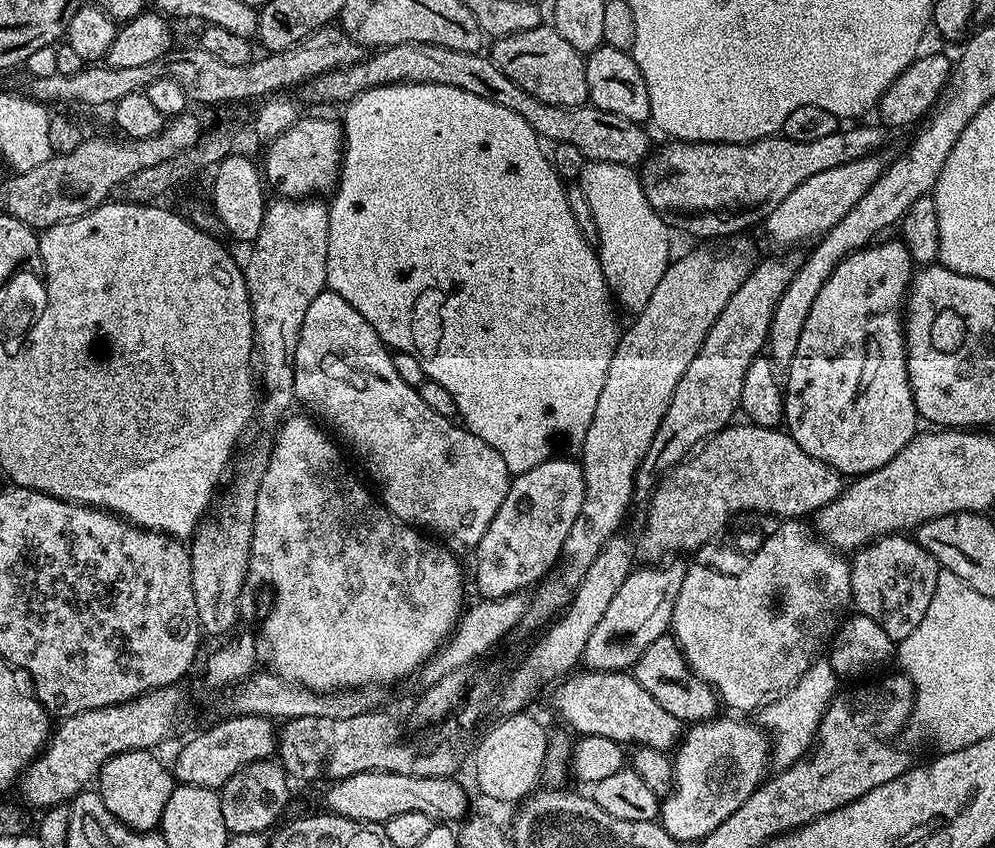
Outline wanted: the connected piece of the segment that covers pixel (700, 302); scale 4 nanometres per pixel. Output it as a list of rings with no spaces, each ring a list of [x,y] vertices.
[[[696,248],[684,257],[673,259],[668,265],[666,274],[662,274],[662,282],[654,286],[654,294],[650,294],[650,302],[640,312],[635,313],[629,328],[625,327],[616,344],[614,358],[610,358],[610,370],[606,374],[606,383],[602,386],[602,395],[598,398],[598,406],[594,406],[594,418],[590,418],[590,430],[586,430],[586,438],[582,449],[582,467],[584,469],[584,497],[582,510],[578,518],[574,518],[574,526],[570,526],[570,534],[566,534],[566,542],[562,553],[564,569],[559,569],[560,576],[553,575],[543,586],[535,589],[536,597],[531,597],[528,608],[520,620],[519,631],[532,632],[535,628],[543,629],[557,614],[563,613],[572,596],[578,590],[586,570],[590,570],[590,562],[598,558],[604,544],[621,531],[620,523],[628,512],[632,496],[636,492],[636,471],[640,468],[646,450],[650,450],[650,442],[654,442],[654,434],[658,434],[658,426],[670,406],[670,398],[682,378],[686,374],[686,366],[700,352],[702,342],[714,326],[718,314],[722,314],[722,306],[730,302],[734,290],[742,286],[745,278],[752,273],[754,260],[751,260],[742,249],[736,248],[721,258],[718,253],[708,248]]]

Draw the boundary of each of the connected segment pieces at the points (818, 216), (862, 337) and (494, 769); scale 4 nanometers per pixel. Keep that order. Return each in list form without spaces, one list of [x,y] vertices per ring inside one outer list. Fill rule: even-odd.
[[[877,154],[858,158],[854,162],[846,162],[846,166],[834,166],[834,170],[822,170],[822,174],[806,178],[806,182],[790,190],[790,194],[786,194],[786,198],[782,198],[782,202],[778,202],[763,221],[762,227],[768,231],[769,238],[776,244],[804,244],[829,232],[835,224],[842,222],[842,218],[846,218],[846,214],[850,214],[854,202],[858,202],[874,182],[878,182],[886,167],[886,160],[882,157]]]
[[[896,238],[888,240],[885,244],[873,242],[866,248],[860,248],[852,252],[830,274],[826,286],[818,290],[818,298],[814,298],[814,306],[810,306],[810,318],[806,318],[806,326],[802,326],[798,338],[798,350],[794,350],[794,358],[786,370],[786,387],[784,388],[784,424],[789,436],[810,454],[818,462],[830,466],[845,478],[864,476],[868,472],[878,470],[886,466],[901,450],[917,435],[916,420],[918,413],[916,403],[912,397],[912,387],[908,377],[908,349],[904,346],[904,316],[902,313],[906,308],[908,299],[908,285],[912,282],[914,265],[912,255],[906,250],[906,246]]]
[[[522,711],[516,716],[497,719],[497,724],[476,748],[476,784],[492,800],[513,805],[523,802],[537,791],[536,783],[544,776],[549,733],[528,715],[532,714]]]

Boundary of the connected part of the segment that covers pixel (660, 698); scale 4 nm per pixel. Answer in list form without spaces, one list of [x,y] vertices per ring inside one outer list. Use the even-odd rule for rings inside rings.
[[[671,634],[662,635],[658,642],[650,642],[650,646],[646,646],[642,658],[638,658],[634,675],[642,690],[646,690],[646,694],[654,697],[654,702],[658,702],[662,710],[674,714],[674,718],[682,722],[710,720],[717,715],[718,697],[715,688],[710,687],[704,680],[694,678],[692,669],[688,667],[683,654],[680,653],[675,636]]]

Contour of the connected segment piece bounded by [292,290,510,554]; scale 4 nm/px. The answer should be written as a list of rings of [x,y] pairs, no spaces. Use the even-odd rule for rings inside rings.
[[[330,290],[320,292],[318,298],[314,298],[314,302],[310,302],[310,307],[306,310],[306,318],[302,318],[302,330],[298,334],[298,346],[294,354],[294,390],[292,395],[299,403],[301,400],[306,407],[312,408],[308,410],[313,417],[319,418],[321,421],[328,420],[329,425],[327,424],[327,427],[341,441],[344,439],[356,451],[357,458],[364,463],[365,470],[372,475],[373,481],[371,480],[371,483],[375,485],[378,492],[378,487],[380,487],[381,493],[379,492],[379,495],[382,497],[382,503],[388,509],[390,515],[398,517],[402,523],[410,524],[425,533],[435,534],[437,537],[444,536],[440,537],[443,543],[457,554],[471,553],[480,545],[482,534],[486,534],[490,522],[494,522],[494,514],[498,514],[498,506],[502,506],[502,502],[508,493],[510,473],[506,462],[502,462],[498,450],[486,446],[482,442],[482,438],[478,438],[467,428],[453,422],[449,417],[440,416],[434,410],[430,410],[430,406],[426,406],[426,402],[422,402],[419,391],[406,386],[406,382],[402,382],[402,378],[398,378],[398,370],[394,370],[392,352],[388,345],[384,343],[384,339],[376,333],[374,326],[370,326],[370,322],[366,322],[366,318],[362,318],[362,314],[358,314],[358,310],[354,310],[354,306],[350,306],[350,302],[346,302],[346,298],[342,298]]]

